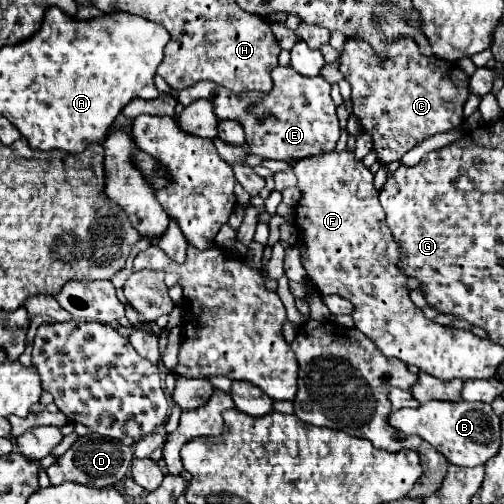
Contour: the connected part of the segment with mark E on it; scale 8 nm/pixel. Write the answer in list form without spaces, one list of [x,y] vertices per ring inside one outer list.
[[[277,66],[271,72],[271,78],[273,88],[267,94],[243,92],[243,96],[235,96],[233,92],[227,92],[227,88],[219,88],[219,84],[199,82],[179,92],[179,102],[189,106],[199,98],[211,98],[219,118],[231,118],[243,124],[245,142],[251,154],[295,164],[305,156],[331,152],[339,140],[335,102],[329,96],[331,84],[323,76],[299,76],[291,66]]]

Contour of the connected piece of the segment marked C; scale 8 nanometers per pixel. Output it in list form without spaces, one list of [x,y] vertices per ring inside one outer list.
[[[347,38],[345,50],[341,54],[341,72],[345,80],[351,84],[353,114],[361,120],[363,130],[373,136],[373,148],[377,150],[379,162],[399,160],[403,154],[421,144],[425,138],[463,124],[463,104],[469,94],[469,78],[455,64],[423,56],[411,38],[401,38],[399,42],[395,42],[389,50],[387,60],[377,58],[377,54],[367,42]]]

